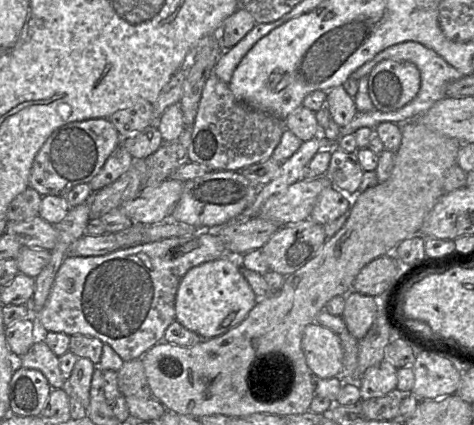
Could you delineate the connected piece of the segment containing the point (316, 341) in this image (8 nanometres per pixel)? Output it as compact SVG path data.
M313 322L304 328L301 345L306 363L314 375L341 377L343 349L339 334Z

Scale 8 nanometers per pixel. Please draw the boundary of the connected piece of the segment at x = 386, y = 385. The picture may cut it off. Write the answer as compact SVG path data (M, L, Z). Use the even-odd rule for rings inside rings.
M387 359L379 364L369 367L359 378L358 383L362 400L382 397L397 388L397 368Z

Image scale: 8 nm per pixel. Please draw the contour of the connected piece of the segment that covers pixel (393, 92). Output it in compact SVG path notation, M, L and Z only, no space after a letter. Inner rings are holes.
M384 60L368 76L368 92L376 110L393 112L401 109L418 94L420 71L411 62Z

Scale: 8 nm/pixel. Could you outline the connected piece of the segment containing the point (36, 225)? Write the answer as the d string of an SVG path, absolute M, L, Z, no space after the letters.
M40 216L22 222L8 222L4 234L14 236L22 246L51 251L57 242L57 228Z

